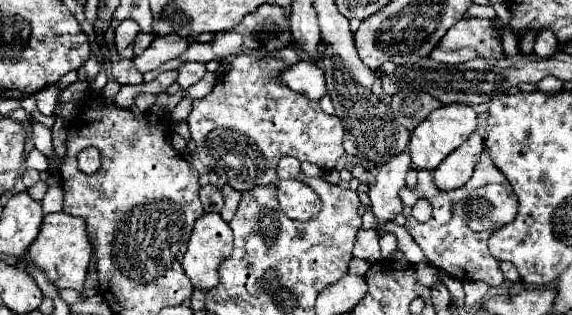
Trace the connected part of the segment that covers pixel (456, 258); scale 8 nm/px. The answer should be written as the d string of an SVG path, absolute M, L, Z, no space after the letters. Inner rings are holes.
M486 147L482 151L478 165L474 167L474 175L464 187L454 189L450 193L442 193L434 185L432 173L422 169L418 171L416 189L404 187L400 191L400 197L404 203L402 213L406 215L404 227L414 237L414 241L420 245L420 249L424 251L424 255L428 257L432 265L444 269L448 275L452 275L458 281L478 281L480 279L488 283L490 287L498 287L500 283L504 283L500 261L494 259L488 251L488 239L490 239L490 233L494 233L498 227L510 223L516 217L518 203L516 203L516 195L508 179L504 179L502 171L498 171L498 167L492 165L492 157L488 155ZM418 197L430 199L434 207L432 219L426 223L420 223L412 217L412 207Z

